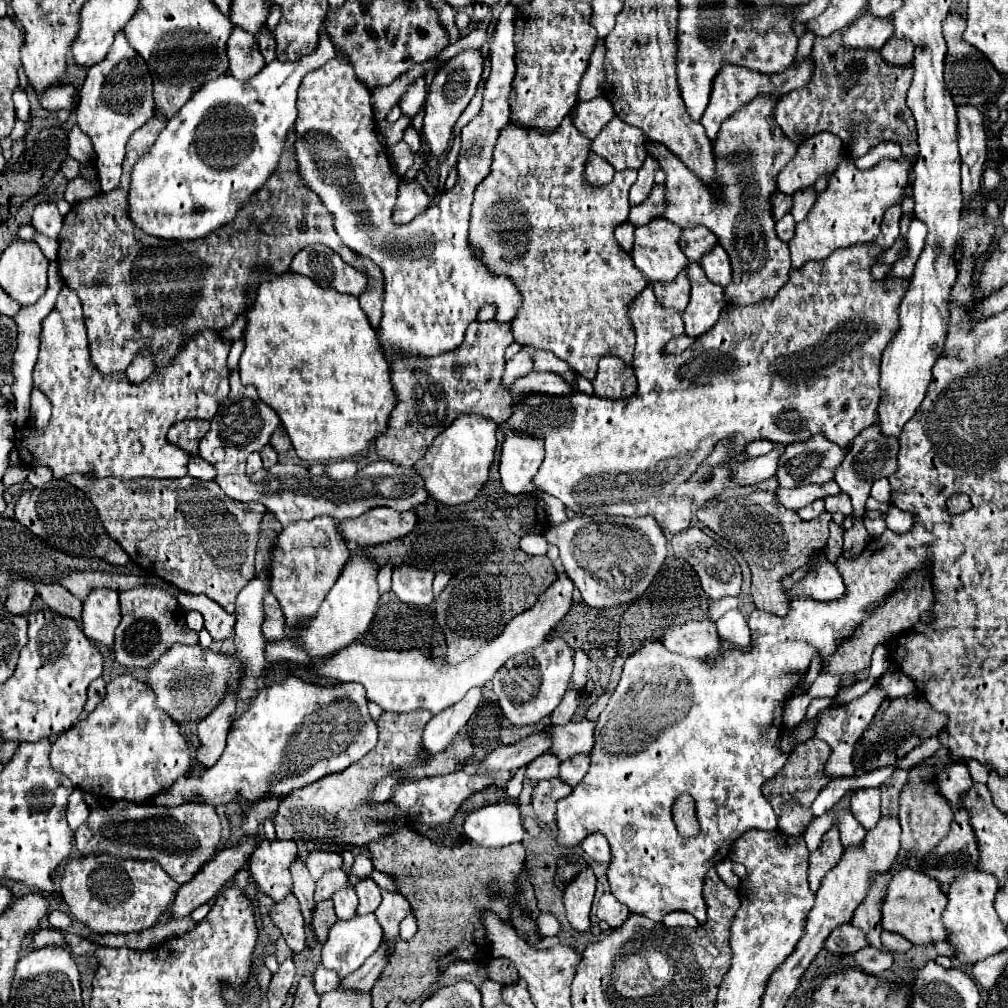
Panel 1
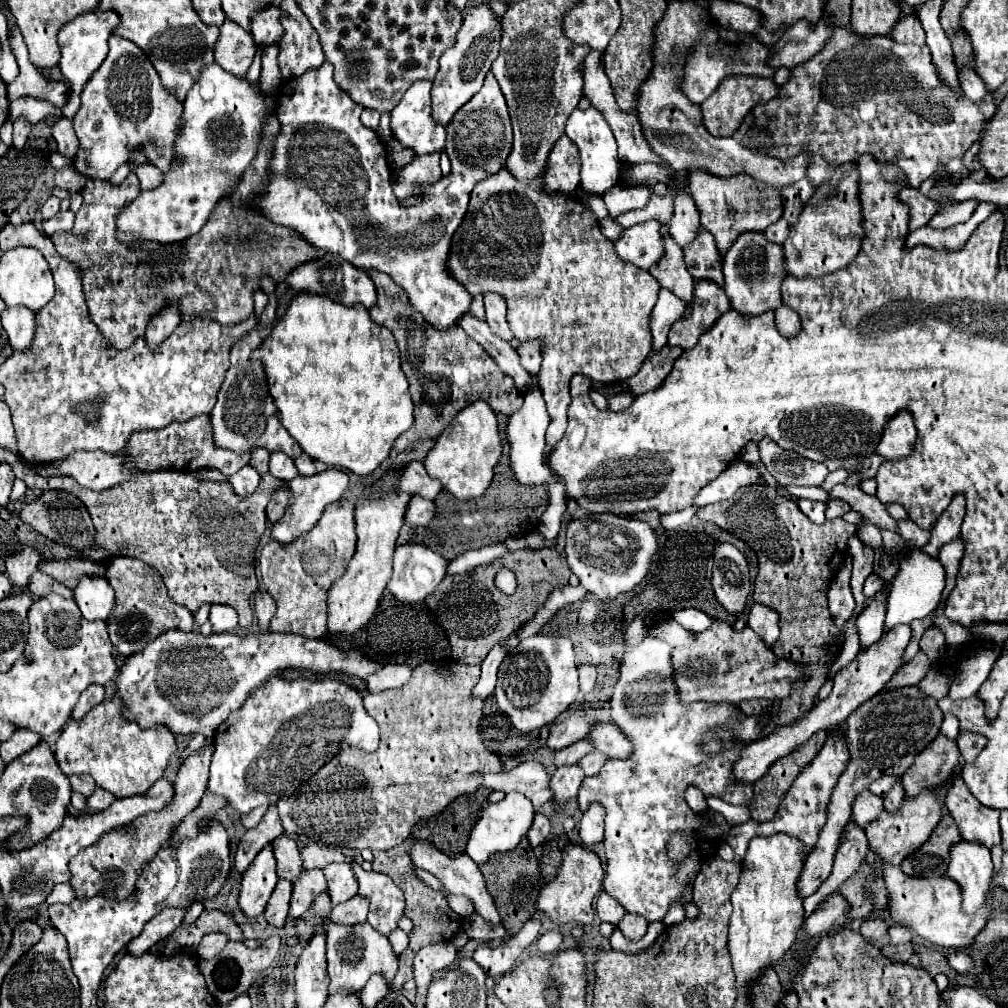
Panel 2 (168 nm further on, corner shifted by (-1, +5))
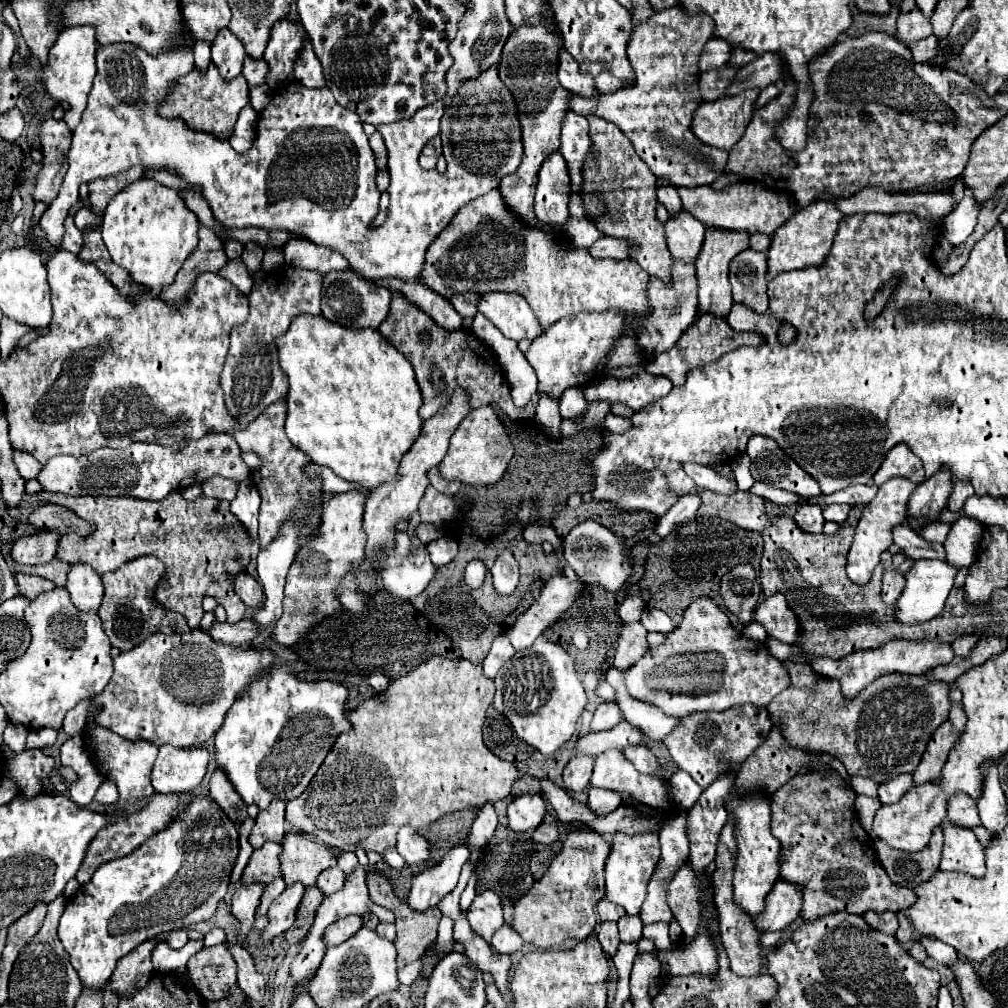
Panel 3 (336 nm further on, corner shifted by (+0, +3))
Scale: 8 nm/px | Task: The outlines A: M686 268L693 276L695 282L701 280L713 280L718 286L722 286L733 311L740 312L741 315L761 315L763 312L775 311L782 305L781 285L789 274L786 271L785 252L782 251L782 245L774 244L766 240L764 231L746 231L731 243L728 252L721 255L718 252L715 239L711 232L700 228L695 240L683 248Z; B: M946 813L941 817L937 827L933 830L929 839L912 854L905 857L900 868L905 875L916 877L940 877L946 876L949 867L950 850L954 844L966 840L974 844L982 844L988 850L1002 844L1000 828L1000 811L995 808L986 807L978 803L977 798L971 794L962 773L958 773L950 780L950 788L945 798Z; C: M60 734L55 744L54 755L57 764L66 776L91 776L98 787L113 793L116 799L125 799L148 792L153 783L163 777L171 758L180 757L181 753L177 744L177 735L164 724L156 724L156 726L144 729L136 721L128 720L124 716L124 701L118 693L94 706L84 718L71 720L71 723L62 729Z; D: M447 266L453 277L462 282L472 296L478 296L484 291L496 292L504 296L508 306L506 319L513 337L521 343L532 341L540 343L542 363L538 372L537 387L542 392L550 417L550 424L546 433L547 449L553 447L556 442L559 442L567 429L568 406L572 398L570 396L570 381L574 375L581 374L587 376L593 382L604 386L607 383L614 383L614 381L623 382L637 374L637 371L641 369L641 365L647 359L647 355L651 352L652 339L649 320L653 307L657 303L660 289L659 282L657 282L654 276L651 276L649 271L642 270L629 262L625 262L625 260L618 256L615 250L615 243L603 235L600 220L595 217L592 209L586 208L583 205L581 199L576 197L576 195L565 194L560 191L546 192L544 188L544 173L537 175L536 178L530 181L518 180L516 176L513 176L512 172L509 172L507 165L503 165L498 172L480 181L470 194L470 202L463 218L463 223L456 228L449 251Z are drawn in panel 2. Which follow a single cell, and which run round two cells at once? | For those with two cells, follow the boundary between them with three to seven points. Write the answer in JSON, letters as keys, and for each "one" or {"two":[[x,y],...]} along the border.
{"A":{"two":[[722,255],[721,271],[724,279],[722,286]]},"B":{"two":[[947,812],[955,821],[963,839]]},"C":"one","D":"one"}

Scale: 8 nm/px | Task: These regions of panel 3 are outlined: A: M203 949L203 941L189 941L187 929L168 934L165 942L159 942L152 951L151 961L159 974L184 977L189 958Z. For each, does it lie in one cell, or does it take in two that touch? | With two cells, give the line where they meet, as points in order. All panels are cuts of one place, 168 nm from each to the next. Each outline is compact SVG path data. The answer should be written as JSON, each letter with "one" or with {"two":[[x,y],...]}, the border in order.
{"A":{"two":[[165,940],[174,949],[179,949],[189,941]]}}

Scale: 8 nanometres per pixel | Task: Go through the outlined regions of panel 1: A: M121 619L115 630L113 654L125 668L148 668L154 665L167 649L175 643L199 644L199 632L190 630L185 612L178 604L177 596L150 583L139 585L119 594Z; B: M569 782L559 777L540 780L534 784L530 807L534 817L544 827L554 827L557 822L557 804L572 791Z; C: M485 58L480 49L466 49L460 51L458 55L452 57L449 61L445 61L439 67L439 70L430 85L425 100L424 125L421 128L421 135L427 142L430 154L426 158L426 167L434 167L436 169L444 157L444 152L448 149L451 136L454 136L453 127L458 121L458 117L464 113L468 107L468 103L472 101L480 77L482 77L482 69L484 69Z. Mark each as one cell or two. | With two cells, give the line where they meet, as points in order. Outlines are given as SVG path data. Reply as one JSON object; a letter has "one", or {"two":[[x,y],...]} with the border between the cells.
{"A":"one","B":"one","C":"one"}

